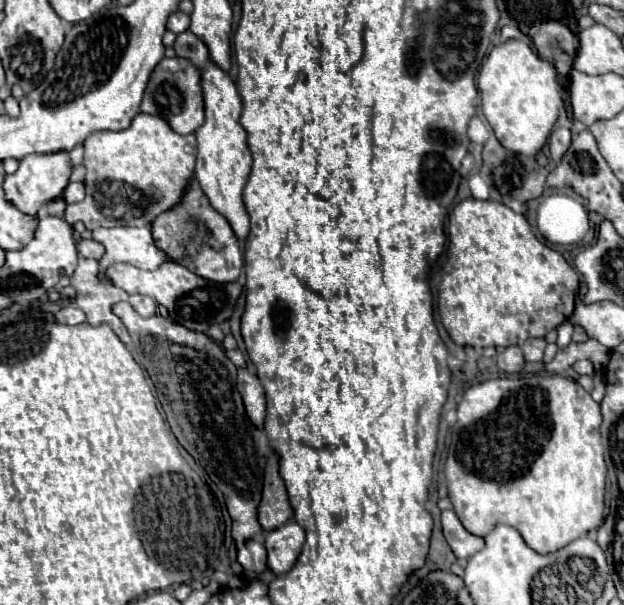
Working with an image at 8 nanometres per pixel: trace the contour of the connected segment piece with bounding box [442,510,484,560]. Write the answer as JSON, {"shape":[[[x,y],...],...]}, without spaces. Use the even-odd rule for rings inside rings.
{"shape":[[[444,510],[442,512],[442,530],[444,530],[444,536],[446,536],[452,552],[460,560],[470,558],[472,554],[476,554],[476,552],[480,552],[484,548],[484,538],[470,534],[462,526],[462,522],[454,514],[454,510]]]}

